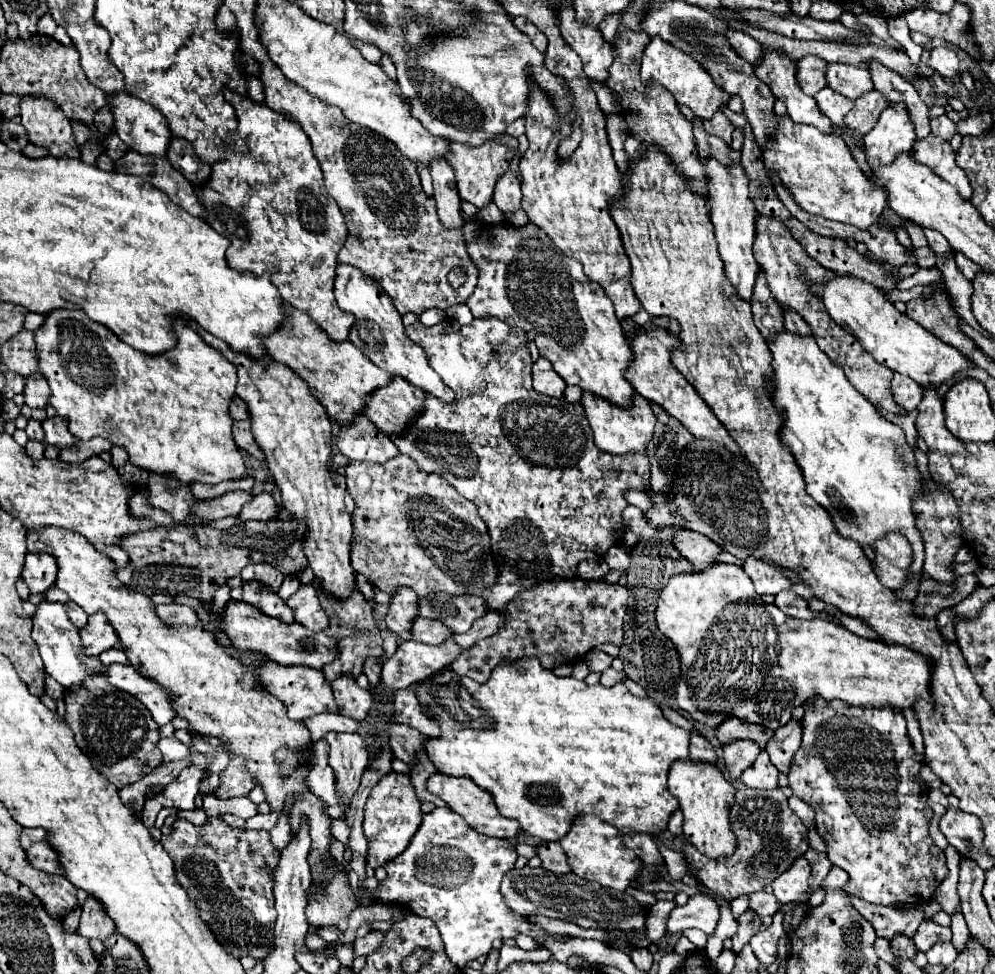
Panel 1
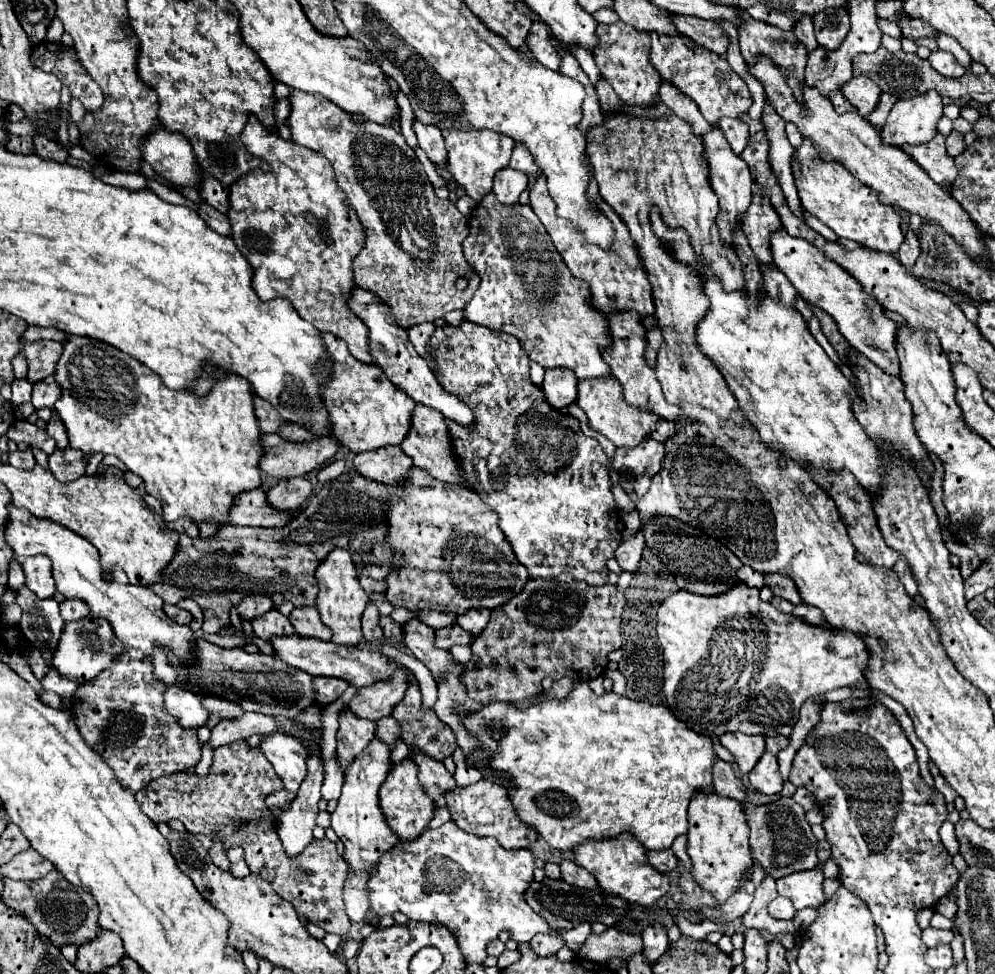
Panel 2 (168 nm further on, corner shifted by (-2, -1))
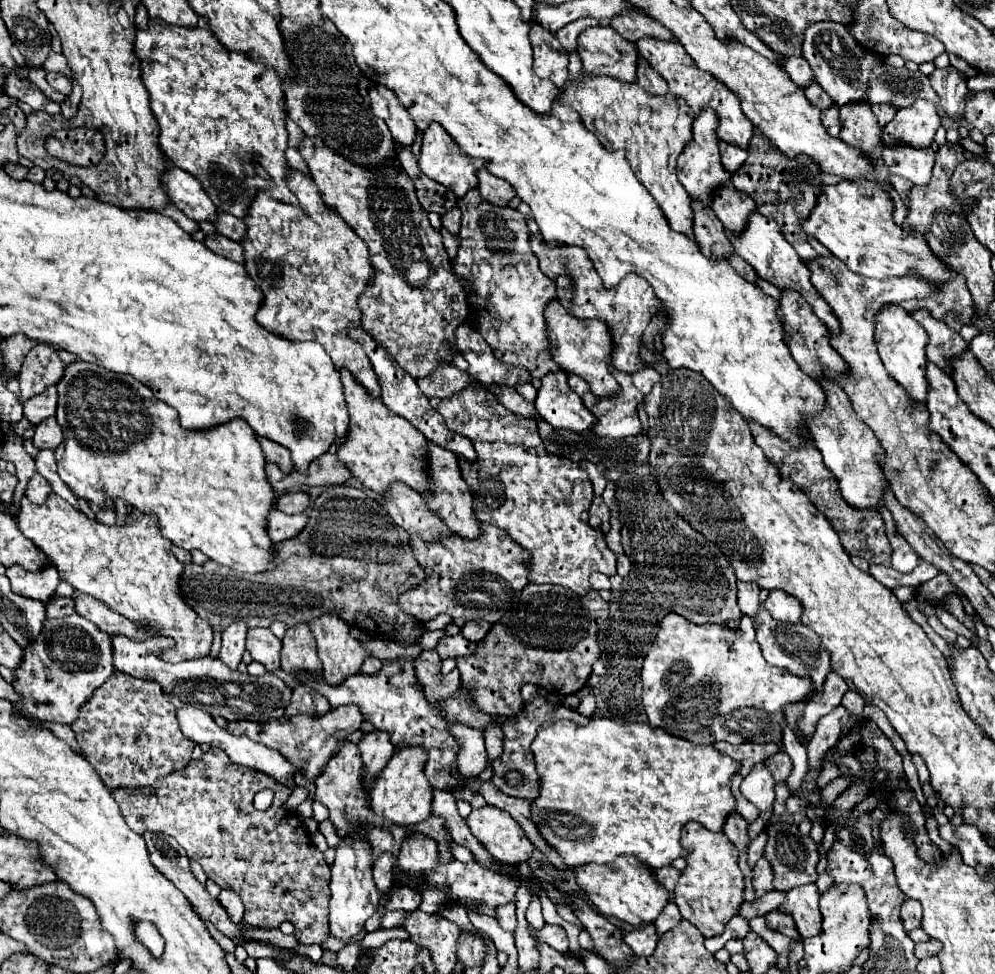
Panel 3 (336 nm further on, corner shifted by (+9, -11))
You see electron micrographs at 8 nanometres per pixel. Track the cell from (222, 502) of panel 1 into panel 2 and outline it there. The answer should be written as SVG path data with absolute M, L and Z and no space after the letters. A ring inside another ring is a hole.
M254 488L254 490L242 492L240 496L236 496L236 500L228 512L228 522L234 526L274 528L274 526L284 526L290 520L290 516L294 516L294 514L296 512L284 514L284 512L276 512L276 510L268 508L266 492L262 488Z

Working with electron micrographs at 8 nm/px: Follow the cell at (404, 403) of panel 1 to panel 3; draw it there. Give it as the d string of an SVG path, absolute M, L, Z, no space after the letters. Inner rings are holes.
M429 442L429 456L431 456L429 462L433 462L433 494L423 494L423 500L437 516L441 516L445 520L445 524L451 528L453 534L467 538L467 540L479 538L481 528L479 528L479 520L473 512L473 496L461 476L457 456L449 454L447 450L441 450L439 446L433 446L433 442Z

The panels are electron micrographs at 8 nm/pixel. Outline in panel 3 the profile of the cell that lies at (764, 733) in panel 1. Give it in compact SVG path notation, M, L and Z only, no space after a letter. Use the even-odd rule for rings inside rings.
M779 752L779 754L771 756L765 764L769 766L769 770L771 770L771 774L773 774L773 778L777 782L787 782L787 778L789 778L789 774L793 770L793 762L785 752Z

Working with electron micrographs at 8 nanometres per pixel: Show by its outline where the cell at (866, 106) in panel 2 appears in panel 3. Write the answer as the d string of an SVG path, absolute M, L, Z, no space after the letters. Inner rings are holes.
M845 106L841 112L841 134L839 138L853 146L859 148L865 156L873 158L873 152L877 146L881 146L881 134L883 130L877 126L875 116L871 112L871 106Z

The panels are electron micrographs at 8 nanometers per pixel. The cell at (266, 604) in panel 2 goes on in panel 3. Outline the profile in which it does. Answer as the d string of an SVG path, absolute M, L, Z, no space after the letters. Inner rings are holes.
M235 622L229 624L223 630L223 642L221 642L221 650L219 650L219 660L225 662L229 668L237 668L243 652L245 652L245 636L247 636L247 626L245 622Z

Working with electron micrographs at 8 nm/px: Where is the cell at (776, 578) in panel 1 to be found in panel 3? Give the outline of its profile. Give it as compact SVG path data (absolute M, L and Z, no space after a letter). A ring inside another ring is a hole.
M783 590L769 592L769 598L763 606L769 610L769 614L775 620L783 620L783 622L799 622L803 612L801 602L797 602L797 598L785 594Z

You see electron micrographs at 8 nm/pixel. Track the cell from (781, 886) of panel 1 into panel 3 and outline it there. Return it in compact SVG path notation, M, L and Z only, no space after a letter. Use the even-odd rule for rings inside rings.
M797 886L797 890L787 892L785 906L781 906L785 914L793 916L797 930L803 938L817 936L821 932L821 912L817 902L817 886Z

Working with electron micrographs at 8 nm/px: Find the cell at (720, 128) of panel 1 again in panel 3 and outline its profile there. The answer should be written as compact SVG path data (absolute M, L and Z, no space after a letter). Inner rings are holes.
M721 142L721 164L723 168L733 174L741 168L741 164L747 160L747 152L741 150L739 146L733 146L733 144L727 144L727 142Z

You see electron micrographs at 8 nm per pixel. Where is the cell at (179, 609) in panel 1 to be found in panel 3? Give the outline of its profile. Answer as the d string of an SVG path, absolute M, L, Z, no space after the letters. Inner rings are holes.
M75 594L75 612L87 620L91 620L99 630L105 630L107 634L125 634L133 640L145 640L151 638L155 634L137 634L137 630L133 630L133 622L129 622L127 618L123 618L121 614L117 614L115 610L111 610L105 602L93 598L93 596L85 596L85 594Z

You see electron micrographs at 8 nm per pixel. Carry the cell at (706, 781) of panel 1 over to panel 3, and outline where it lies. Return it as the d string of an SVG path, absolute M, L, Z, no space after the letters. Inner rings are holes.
M689 822L685 826L685 834L681 838L693 854L689 854L687 868L681 874L681 882L677 884L673 898L685 920L689 920L705 938L721 936L725 924L739 914L743 904L743 872L737 866L737 848L729 842L725 834L713 834L705 830L705 826L697 826Z

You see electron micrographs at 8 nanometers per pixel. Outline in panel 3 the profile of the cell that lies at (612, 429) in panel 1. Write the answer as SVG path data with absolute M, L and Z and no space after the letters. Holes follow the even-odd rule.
M625 374L625 382L621 390L613 396L593 396L589 384L577 376L569 376L569 386L583 400L589 412L599 418L599 424L593 426L595 434L607 438L627 438L637 436L641 432L641 422L637 418L637 404L643 400L643 394L633 386L629 374Z

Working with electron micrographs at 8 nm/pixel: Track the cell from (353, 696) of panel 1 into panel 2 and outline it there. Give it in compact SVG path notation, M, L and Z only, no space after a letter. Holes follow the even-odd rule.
M348 708L340 712L340 730L338 730L338 760L342 768L350 764L350 760L360 754L368 742L374 738L376 724L368 718L360 718Z

